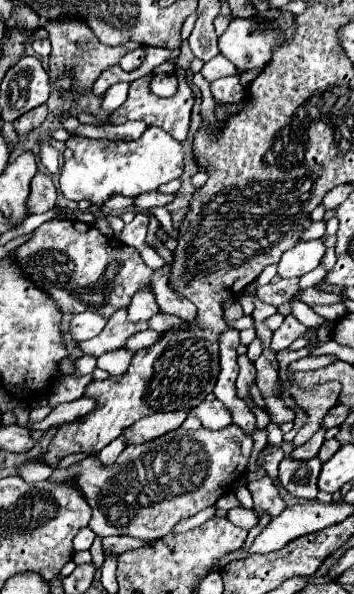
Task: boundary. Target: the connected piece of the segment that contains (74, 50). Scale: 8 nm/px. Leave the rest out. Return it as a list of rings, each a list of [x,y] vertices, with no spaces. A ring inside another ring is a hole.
[[[75,18],[63,20],[63,22],[47,22],[47,32],[49,32],[51,46],[53,46],[51,74],[59,76],[59,74],[63,74],[63,70],[67,70],[69,76],[71,76],[71,82],[81,90],[89,90],[105,68],[109,68],[113,64],[119,64],[119,60],[127,52],[137,48],[137,44],[133,44],[133,42],[123,44],[123,46],[115,46],[115,48],[105,46],[99,40],[95,40],[95,36],[87,28],[87,24],[83,24],[81,20],[75,20]]]

